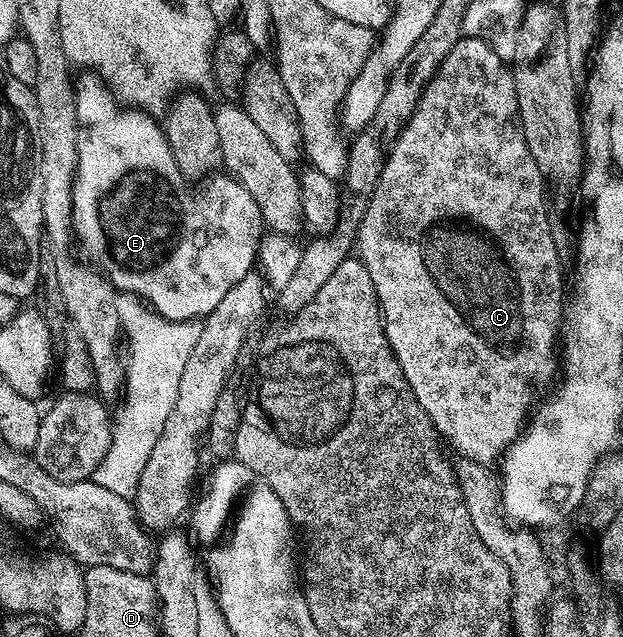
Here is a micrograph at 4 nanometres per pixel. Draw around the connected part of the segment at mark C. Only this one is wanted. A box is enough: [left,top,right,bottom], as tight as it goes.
[355,36,567,466]

